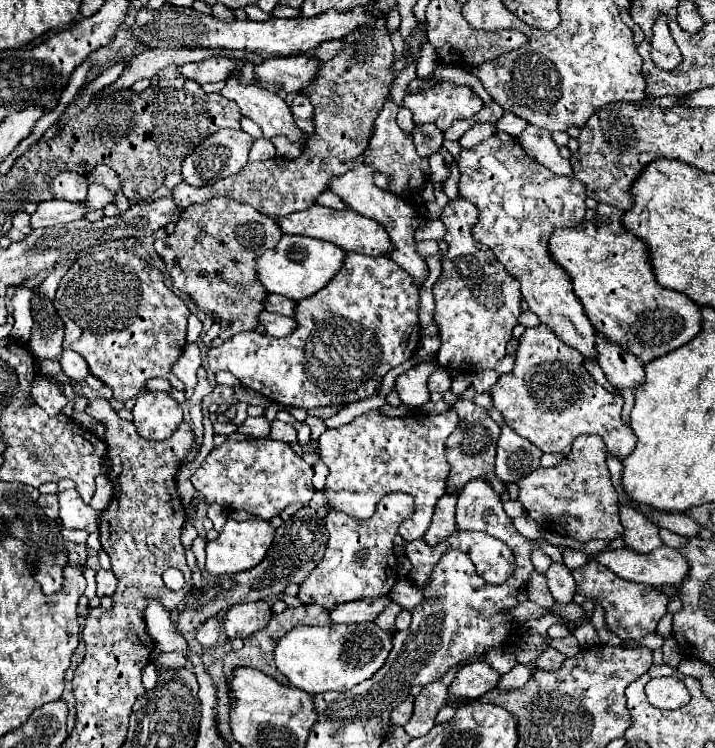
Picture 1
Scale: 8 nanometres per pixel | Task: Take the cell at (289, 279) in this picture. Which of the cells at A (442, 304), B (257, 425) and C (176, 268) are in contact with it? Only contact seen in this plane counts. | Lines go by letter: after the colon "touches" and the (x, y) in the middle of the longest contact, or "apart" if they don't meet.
A: apart
B: apart
C: touches (254, 264)

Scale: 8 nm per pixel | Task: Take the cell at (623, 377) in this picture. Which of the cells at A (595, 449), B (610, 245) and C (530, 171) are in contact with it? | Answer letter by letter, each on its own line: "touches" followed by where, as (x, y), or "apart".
A: apart
B: touches (621, 348)
C: touches (596, 348)

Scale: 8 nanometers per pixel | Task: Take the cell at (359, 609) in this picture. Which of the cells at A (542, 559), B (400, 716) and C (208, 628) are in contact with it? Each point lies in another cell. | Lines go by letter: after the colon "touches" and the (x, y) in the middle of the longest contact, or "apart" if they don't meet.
A: apart
B: apart
C: apart

